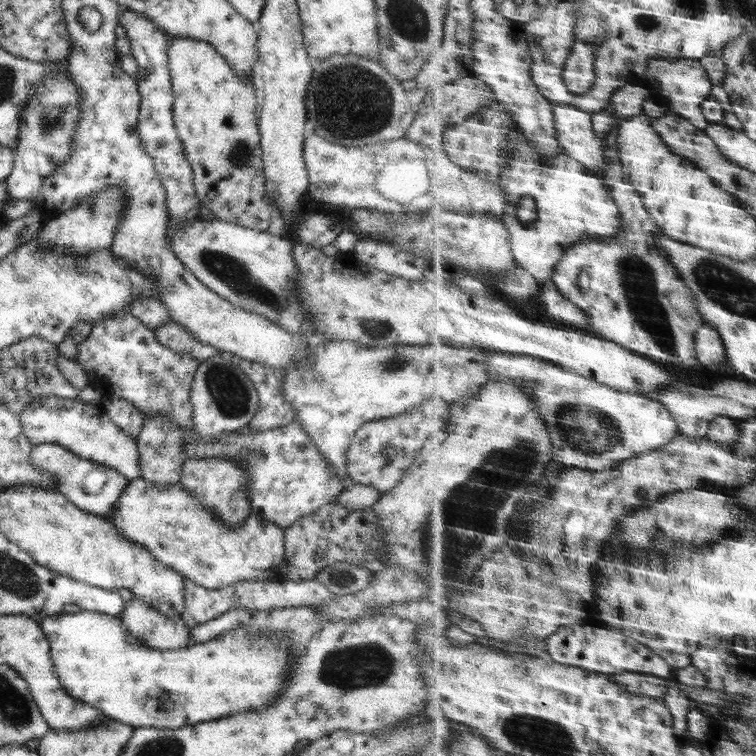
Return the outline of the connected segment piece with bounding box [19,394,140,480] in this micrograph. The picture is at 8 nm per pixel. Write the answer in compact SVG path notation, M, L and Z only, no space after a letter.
M54 394L40 396L30 402L19 416L24 436L34 445L54 443L64 446L66 450L74 452L76 456L90 462L107 465L132 480L140 477L140 460L137 438L126 434L118 428L105 410L94 405L85 404L78 399L59 398Z

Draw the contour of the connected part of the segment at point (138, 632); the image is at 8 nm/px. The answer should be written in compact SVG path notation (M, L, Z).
M138 595L124 603L120 619L128 632L146 648L178 650L194 644L190 628L180 616L174 620L160 613Z

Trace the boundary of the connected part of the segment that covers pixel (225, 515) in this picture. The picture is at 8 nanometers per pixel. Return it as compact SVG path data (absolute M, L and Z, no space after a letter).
M187 457L182 465L180 483L186 492L190 492L205 510L208 510L214 518L218 518L230 531L240 529L251 514L250 500L248 500L248 478L236 460Z

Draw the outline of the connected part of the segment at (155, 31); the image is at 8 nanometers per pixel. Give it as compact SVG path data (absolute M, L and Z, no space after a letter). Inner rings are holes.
M124 8L118 16L118 24L125 28L126 37L130 39L131 56L138 63L138 70L133 79L138 85L141 96L140 116L138 116L138 134L146 154L154 161L154 170L160 176L162 188L166 194L166 208L168 216L178 224L200 219L200 199L196 196L196 189L192 178L194 171L184 154L182 141L178 138L173 119L174 94L172 90L170 70L168 68L168 38L152 20Z

